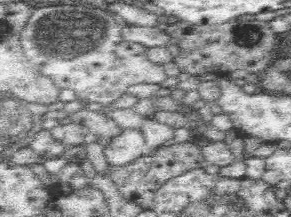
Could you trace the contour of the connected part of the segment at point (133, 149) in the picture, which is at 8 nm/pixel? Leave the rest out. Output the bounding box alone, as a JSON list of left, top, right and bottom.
[102,130,144,167]

